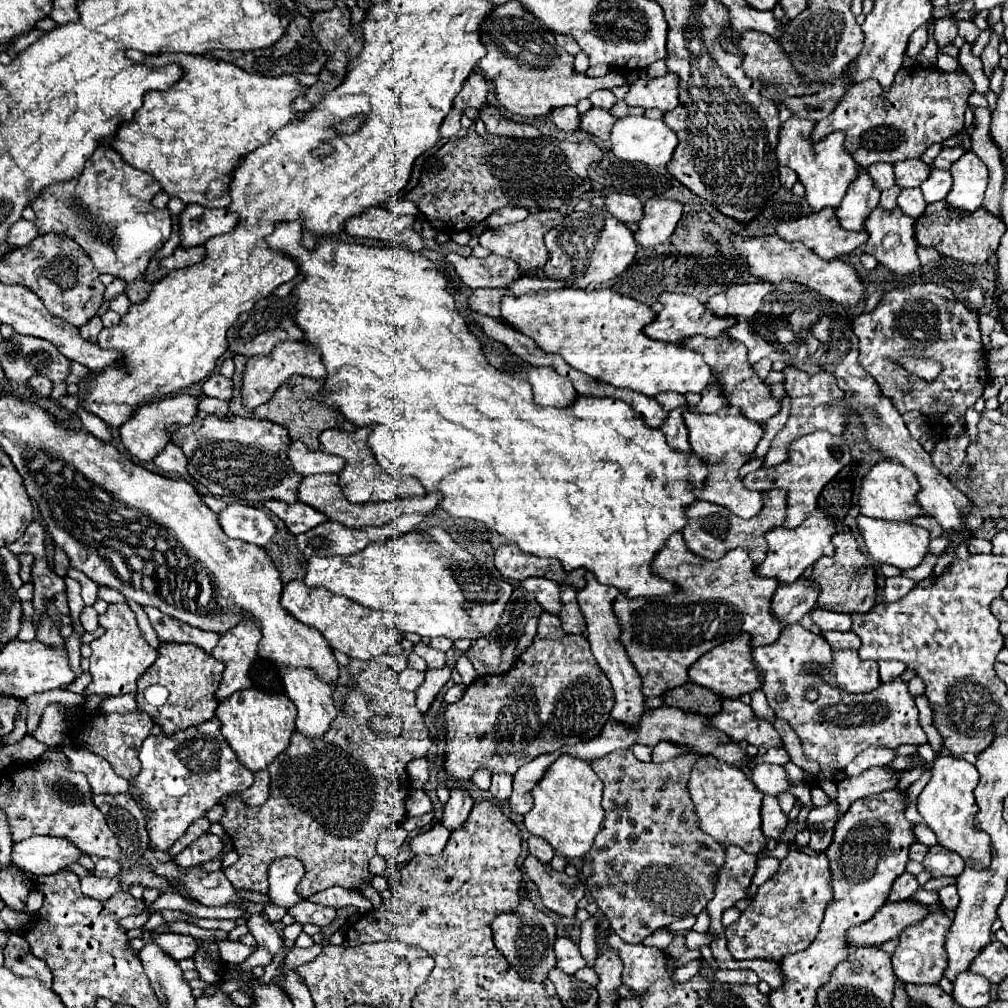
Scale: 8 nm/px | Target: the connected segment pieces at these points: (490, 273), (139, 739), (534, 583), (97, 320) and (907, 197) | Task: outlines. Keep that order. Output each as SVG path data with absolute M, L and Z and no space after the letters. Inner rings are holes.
M447 254L447 260L455 266L463 284L469 288L509 288L509 284L523 276L513 260L495 254L489 254L487 258Z
M139 708L133 712L127 712L127 714L117 714L117 712L101 714L101 712L97 712L93 716L87 716L81 710L75 710L69 734L73 736L73 732L75 732L79 748L85 748L85 750L105 758L121 778L133 780L141 770L139 748L141 748L143 740L151 734L151 728L153 728L151 716Z
M527 578L525 582L521 582L521 586L527 592L535 594L537 602L545 612L559 616L563 602L561 602L561 586L557 582L547 578Z
M95 314L85 326L81 326L81 336L89 342L97 342L97 334L103 330L103 324L101 324L101 316Z
M905 188L905 190L899 194L897 204L899 204L899 208L901 208L905 214L909 214L911 218L921 218L921 214L925 212L925 206L927 206L921 188Z

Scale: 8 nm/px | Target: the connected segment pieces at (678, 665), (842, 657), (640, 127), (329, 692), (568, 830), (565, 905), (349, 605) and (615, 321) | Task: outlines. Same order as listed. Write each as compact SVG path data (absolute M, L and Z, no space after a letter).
M677 532L669 538L665 550L655 556L653 572L679 586L679 592L643 600L627 600L625 594L619 594L617 606L613 606L621 622L621 644L643 678L647 698L663 696L687 684L689 666L711 648L739 636L739 632L755 636L755 646L772 644L782 632L781 620L771 612L771 598L779 582L757 576L747 548L737 548L719 560L705 560L695 556Z
M857 650L833 652L831 666L819 670L819 664L811 662L807 670L821 676L823 682L829 682L833 688L839 688L843 692L869 692L881 682L877 662L861 660Z
M627 116L617 120L611 132L613 154L627 162L641 162L647 166L667 166L677 146L677 134L665 126L663 120L649 120L647 116Z
M283 668L285 694L297 706L297 730L309 738L317 738L329 730L329 724L337 716L333 706L335 686L323 682L315 670L307 668Z
M561 754L531 790L535 806L525 814L523 824L533 836L545 838L557 854L565 858L581 858L593 846L593 838L597 836L605 816L601 808L601 794L603 782L593 772L591 762Z
M533 856L525 860L527 876L537 884L543 906L561 916L573 918L577 912L577 902L585 894L585 884L579 876L571 878L565 872L557 872L551 866L541 866Z
M291 580L289 584L283 586L281 606L289 614L293 614L299 622L317 628L335 650L347 654L349 658L359 658L359 660L377 658L401 640L401 632L399 630L395 632L393 628L385 626L377 610L365 608L343 596L329 594L329 590L325 588L309 588L303 580Z
M561 288L561 290L537 290L527 292L523 296L505 296L501 302L501 314L505 320L515 326L519 332L531 336L537 346L545 352L553 352L563 356L563 360L575 370L597 378L615 388L629 388L633 392L645 396L657 396L659 392L703 392L711 380L711 368L705 364L703 356L683 348L681 344L667 344L651 340L643 334L643 328L657 318L657 314L643 302L621 296L613 290L577 290L577 288Z

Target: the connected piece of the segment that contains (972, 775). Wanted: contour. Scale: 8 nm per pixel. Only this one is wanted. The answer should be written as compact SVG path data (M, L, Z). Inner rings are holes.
M937 756L931 766L931 774L933 776L929 784L917 798L919 814L923 816L925 824L937 834L939 844L943 848L949 848L951 852L959 854L973 870L985 870L991 862L991 842L989 836L979 832L975 826L977 802L973 802L973 790L979 782L975 766L959 758Z

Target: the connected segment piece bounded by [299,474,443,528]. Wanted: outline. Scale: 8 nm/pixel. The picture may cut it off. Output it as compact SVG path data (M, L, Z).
M317 474L317 476L305 476L299 486L299 500L321 510L327 514L329 520L337 520L349 528L365 528L365 526L383 526L391 522L393 518L401 514L413 514L413 512L429 512L439 506L441 492L429 492L425 496L407 496L407 498L393 498L387 502L373 502L373 504L351 504L339 486L337 474Z

